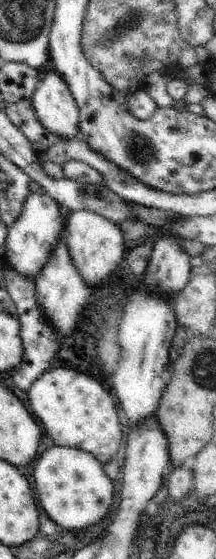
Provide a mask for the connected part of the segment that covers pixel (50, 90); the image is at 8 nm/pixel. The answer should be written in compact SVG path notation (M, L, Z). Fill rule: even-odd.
M47 66L32 96L32 105L37 120L47 130L63 140L77 136L79 109L65 80Z

